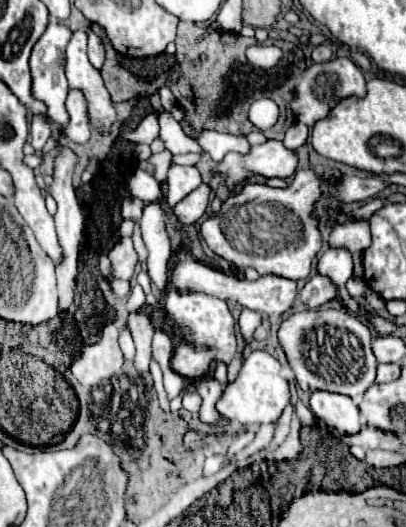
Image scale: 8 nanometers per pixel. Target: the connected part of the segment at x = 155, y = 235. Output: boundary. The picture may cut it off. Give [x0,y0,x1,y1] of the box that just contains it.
[139,200,173,290]

